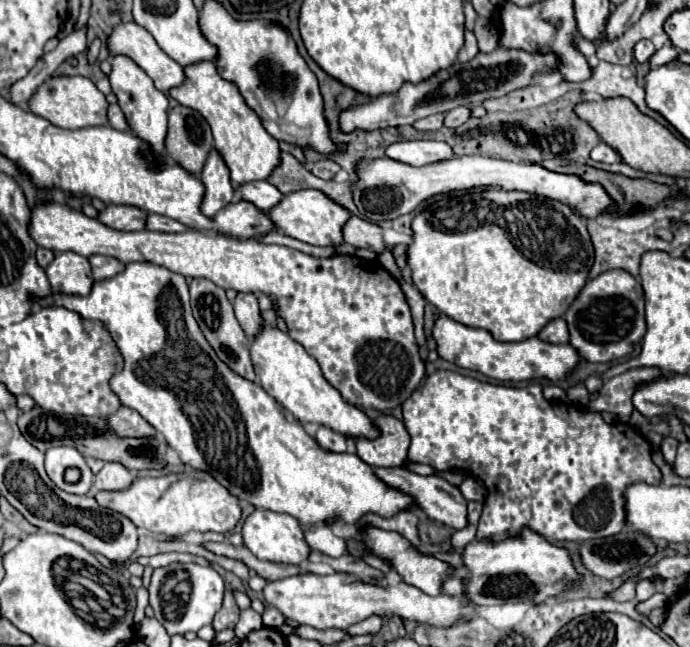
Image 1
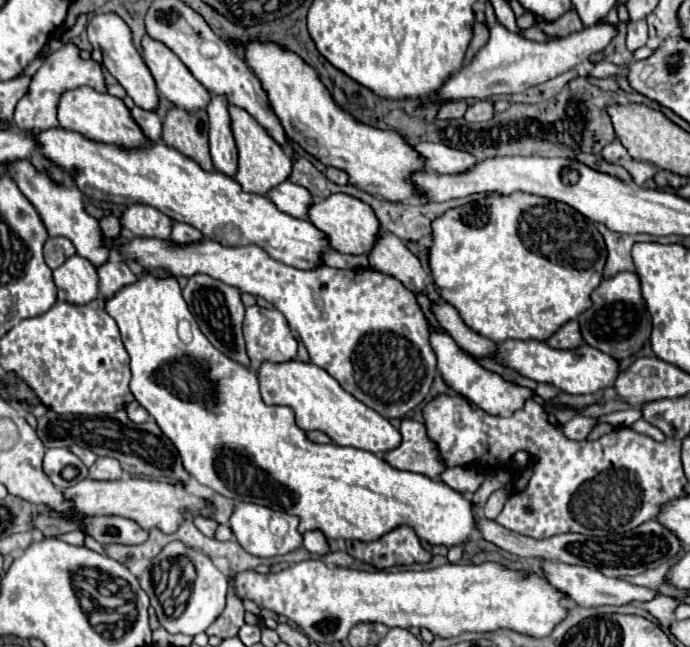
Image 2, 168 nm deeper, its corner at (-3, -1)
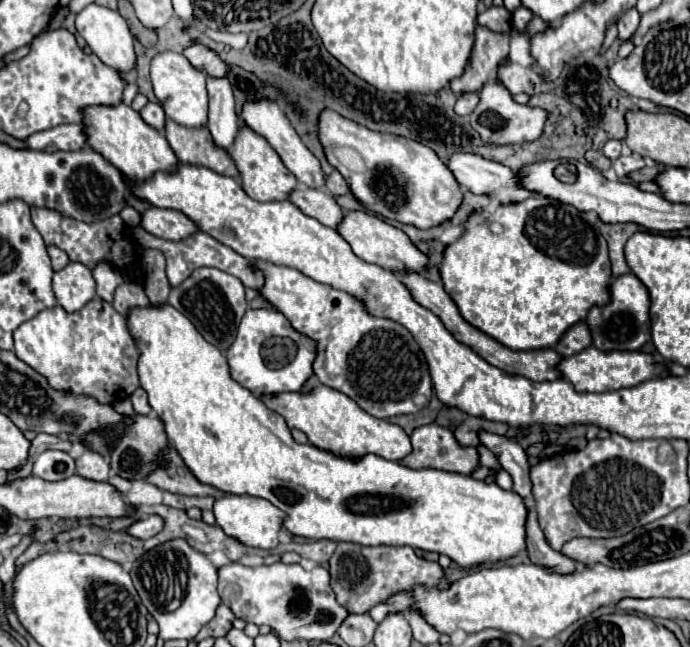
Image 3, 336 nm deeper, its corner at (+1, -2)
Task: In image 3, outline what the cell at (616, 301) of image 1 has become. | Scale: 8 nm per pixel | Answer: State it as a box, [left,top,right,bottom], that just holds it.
[587,275,651,351]

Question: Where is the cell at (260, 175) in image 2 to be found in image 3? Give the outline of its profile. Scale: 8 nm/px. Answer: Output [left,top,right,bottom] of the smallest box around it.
[229,127,297,201]

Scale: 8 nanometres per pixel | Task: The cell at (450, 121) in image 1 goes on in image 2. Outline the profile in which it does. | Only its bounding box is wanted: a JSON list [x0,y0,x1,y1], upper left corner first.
[465,100,493,122]

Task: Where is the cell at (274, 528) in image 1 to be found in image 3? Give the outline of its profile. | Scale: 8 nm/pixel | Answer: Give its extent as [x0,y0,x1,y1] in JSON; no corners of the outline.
[213,495,283,549]

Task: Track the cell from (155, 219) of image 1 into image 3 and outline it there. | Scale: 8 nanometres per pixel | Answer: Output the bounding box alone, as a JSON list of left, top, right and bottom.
[135,227,263,291]

